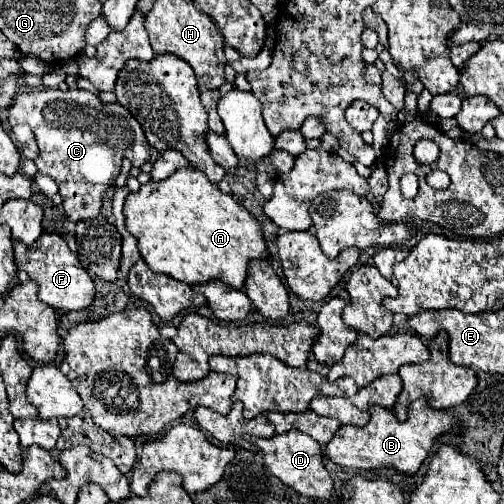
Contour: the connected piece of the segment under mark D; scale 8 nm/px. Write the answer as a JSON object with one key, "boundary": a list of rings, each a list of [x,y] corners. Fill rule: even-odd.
{"boundary":[[[291,430],[287,434],[279,434],[273,438],[257,438],[257,446],[261,448],[265,465],[283,484],[291,486],[299,494],[313,500],[329,500],[333,498],[333,478],[325,468],[325,448],[315,442],[311,436],[305,436],[299,430]]]}

